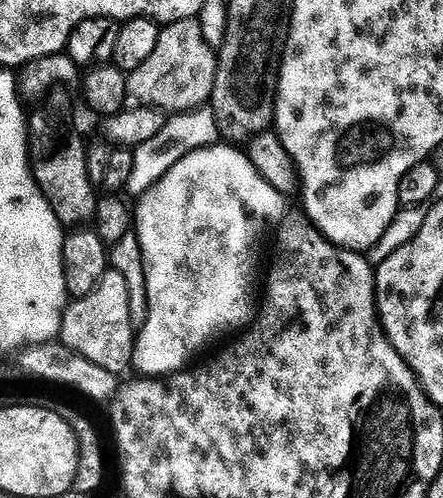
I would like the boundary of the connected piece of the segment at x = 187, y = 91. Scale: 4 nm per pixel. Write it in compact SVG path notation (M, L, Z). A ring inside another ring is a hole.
M197 21L176 22L163 29L154 53L148 56L146 62L137 63L135 74L130 79L130 92L133 101L143 102L146 106L155 106L158 110L168 112L194 112L197 106L202 106L214 97L214 85L218 79L220 58L214 55L215 47L206 41L202 35L202 27Z

